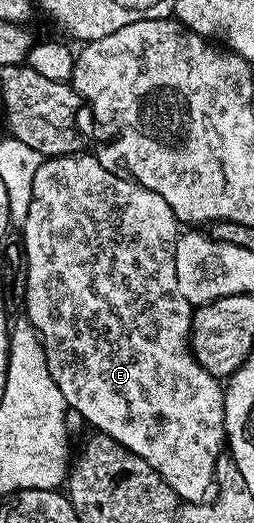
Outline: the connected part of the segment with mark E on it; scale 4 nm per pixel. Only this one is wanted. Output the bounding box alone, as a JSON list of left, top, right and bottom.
[23,153,226,503]

